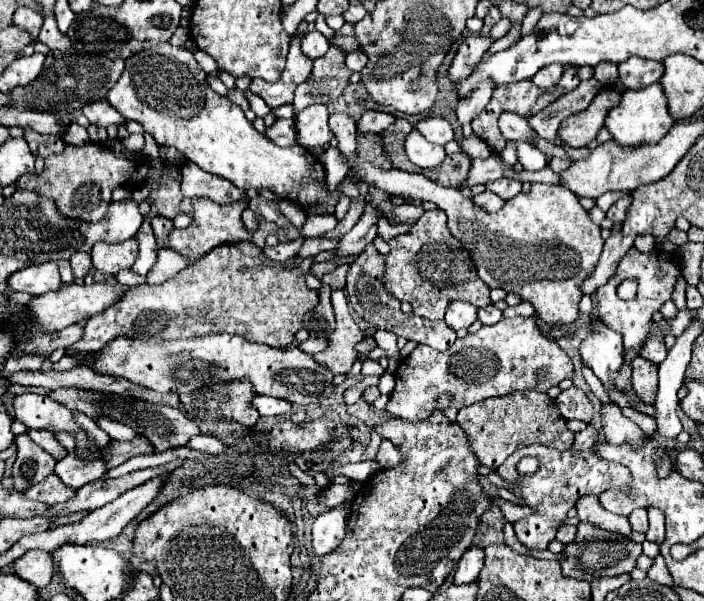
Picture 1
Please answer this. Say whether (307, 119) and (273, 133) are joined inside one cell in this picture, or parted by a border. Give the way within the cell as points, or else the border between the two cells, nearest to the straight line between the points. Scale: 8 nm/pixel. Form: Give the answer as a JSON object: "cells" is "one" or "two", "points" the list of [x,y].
{"cells":"two","points":[[294,118],[296,129],[295,137],[297,145]]}

